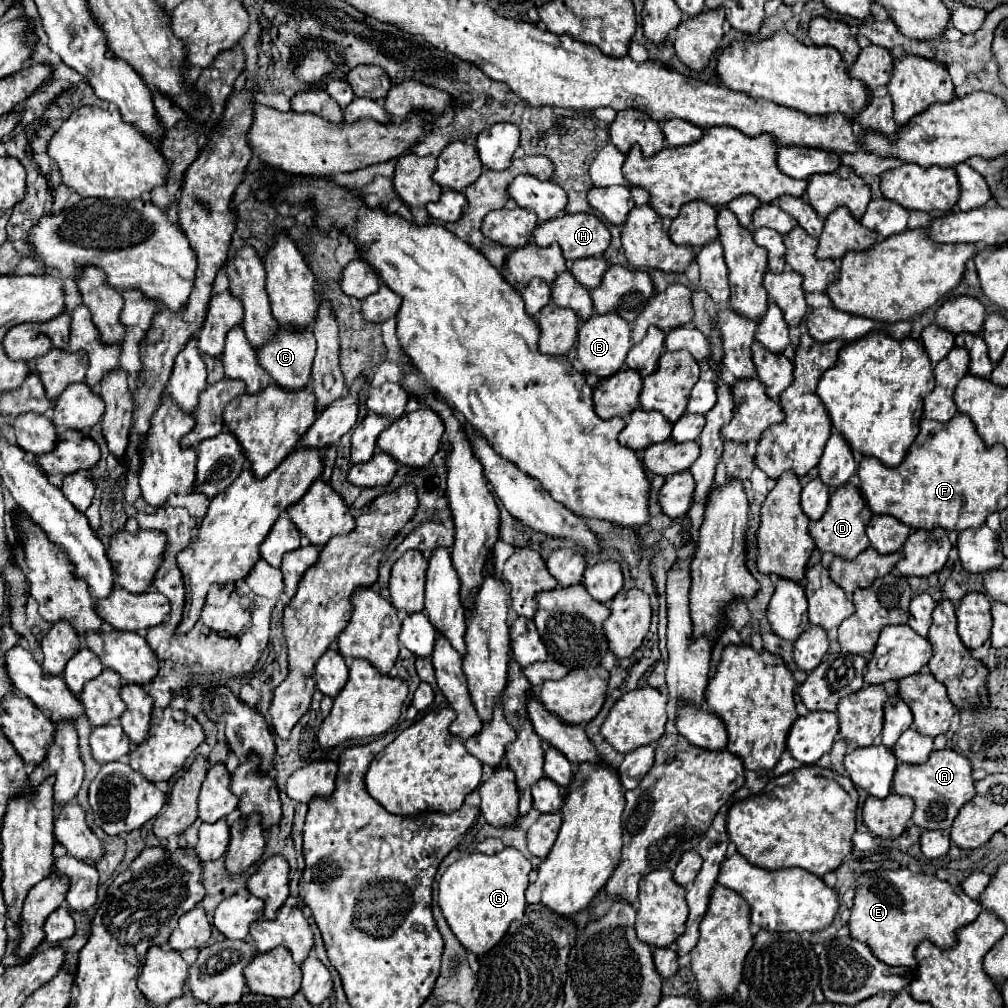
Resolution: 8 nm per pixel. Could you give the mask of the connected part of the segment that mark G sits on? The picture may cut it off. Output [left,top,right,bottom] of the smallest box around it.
[439,847,529,955]

